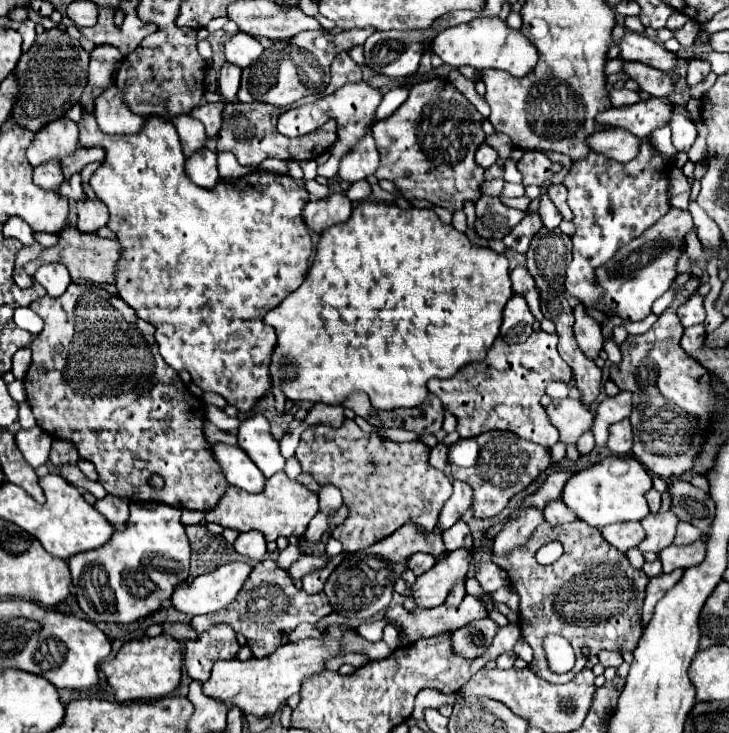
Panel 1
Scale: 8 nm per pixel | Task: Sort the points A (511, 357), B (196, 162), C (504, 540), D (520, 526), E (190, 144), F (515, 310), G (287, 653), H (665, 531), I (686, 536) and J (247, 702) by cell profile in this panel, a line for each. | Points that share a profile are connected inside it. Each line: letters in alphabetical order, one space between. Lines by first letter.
A
B
C D
E
F
G J
H
I

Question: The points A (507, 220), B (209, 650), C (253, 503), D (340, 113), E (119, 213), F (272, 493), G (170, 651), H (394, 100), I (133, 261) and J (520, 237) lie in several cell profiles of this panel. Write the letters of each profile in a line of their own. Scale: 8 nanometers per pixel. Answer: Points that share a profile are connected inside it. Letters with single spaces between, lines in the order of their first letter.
A
B
C F
D
E I
G
H
J

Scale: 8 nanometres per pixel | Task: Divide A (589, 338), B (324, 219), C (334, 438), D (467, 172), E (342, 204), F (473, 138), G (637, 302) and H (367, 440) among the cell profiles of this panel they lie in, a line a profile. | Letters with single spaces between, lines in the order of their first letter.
A
B E
C H
D F
G

